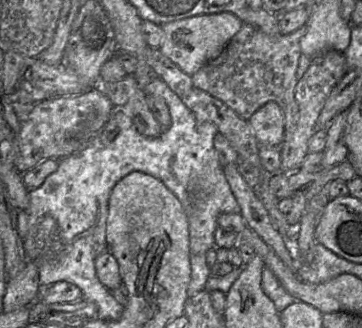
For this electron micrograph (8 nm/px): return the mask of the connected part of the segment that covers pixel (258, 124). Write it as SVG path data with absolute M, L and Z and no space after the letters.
M269 101L248 119L260 144L280 147L285 136L285 116L281 107Z

